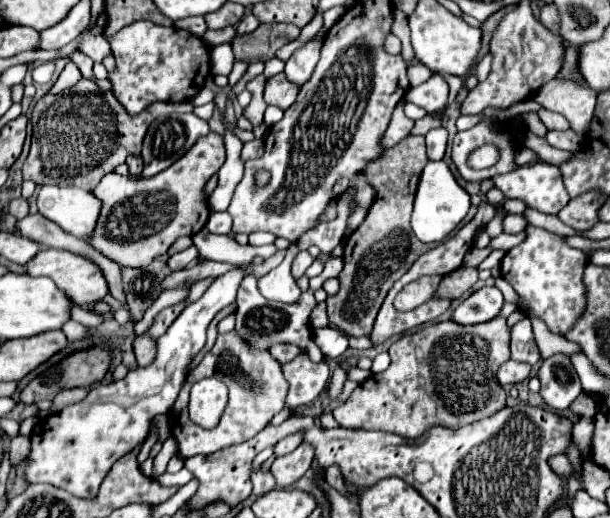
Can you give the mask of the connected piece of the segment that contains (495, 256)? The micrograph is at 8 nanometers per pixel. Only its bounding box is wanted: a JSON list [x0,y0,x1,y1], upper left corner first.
[476,250,506,270]

